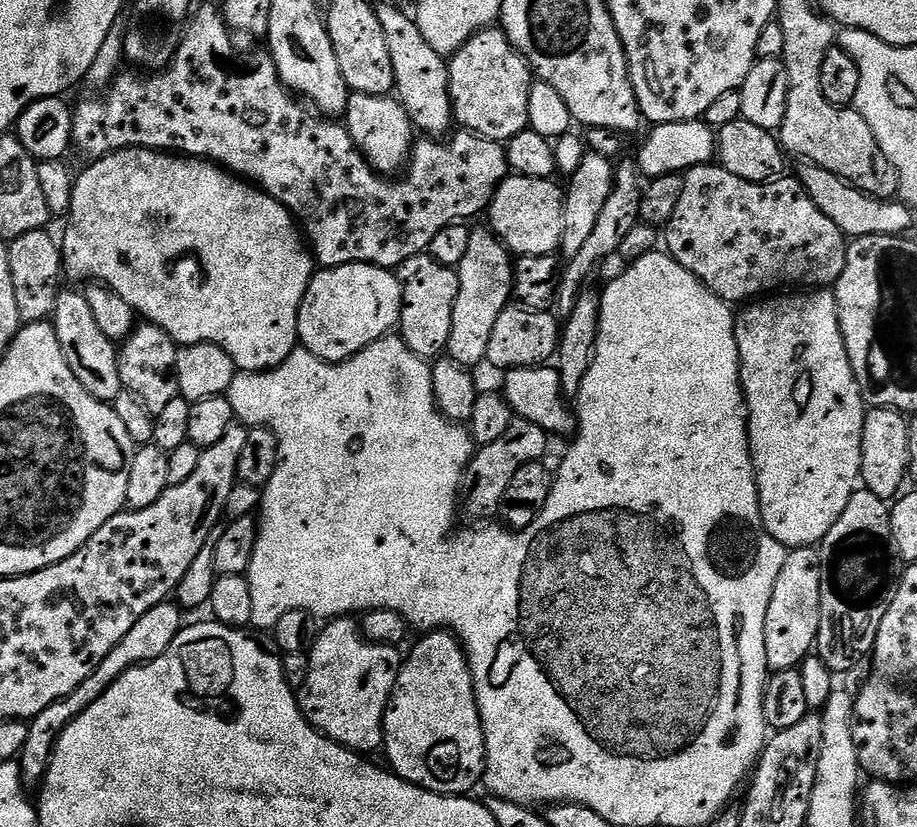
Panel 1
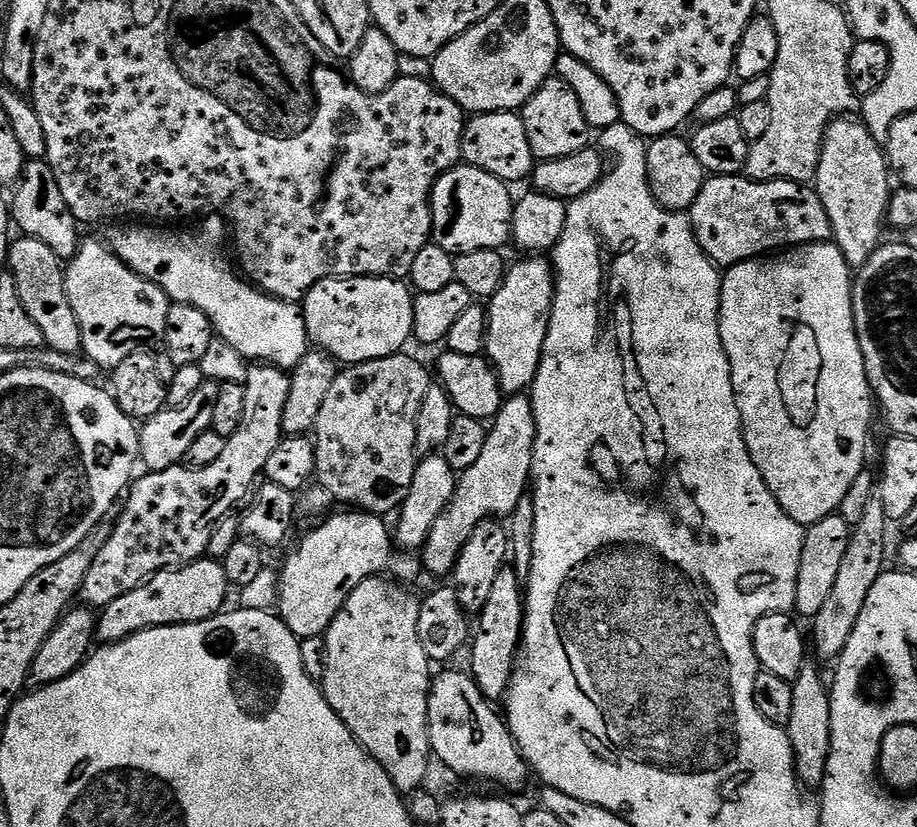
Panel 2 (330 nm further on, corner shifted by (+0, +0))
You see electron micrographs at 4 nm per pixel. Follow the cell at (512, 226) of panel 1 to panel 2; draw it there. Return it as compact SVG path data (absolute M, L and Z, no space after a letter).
M457 166L452 168L444 176L438 178L438 182L432 187L432 240L442 250L446 250L454 258L461 252L473 252L474 250L500 250L507 245L512 238L512 209L514 196L508 193L509 185L503 180L494 178L481 168L471 166Z

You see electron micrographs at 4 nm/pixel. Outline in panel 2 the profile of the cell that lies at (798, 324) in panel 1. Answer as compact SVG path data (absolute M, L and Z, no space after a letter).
M834 242L805 244L801 247L785 251L783 254L773 255L771 258L757 258L755 260L747 260L741 264L735 264L734 267L727 269L727 271L723 273L720 282L720 333L722 334L722 346L726 350L726 358L730 362L732 381L734 382L734 394L736 395L738 410L740 411L740 429L744 431L744 441L748 447L748 453L750 454L750 458L754 458L754 466L758 466L758 470L762 474L766 486L774 494L774 498L778 502L780 509L782 509L791 520L805 526L817 524L826 519L826 517L839 513L842 498L846 498L846 494L850 494L850 486L854 486L854 478L858 478L858 474L865 471L866 468L866 464L864 464L864 455L868 452L868 431L872 428L872 408L874 412L874 397L872 395L872 387L868 385L868 375L866 374L866 366L864 365L862 350L860 349L860 343L858 342L854 314L852 313L853 283L853 269L849 268L846 258L842 254L842 250Z

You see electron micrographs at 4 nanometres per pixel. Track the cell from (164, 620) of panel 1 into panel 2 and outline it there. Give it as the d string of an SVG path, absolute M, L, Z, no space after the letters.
M201 558L181 568L168 568L165 572L151 576L142 586L130 590L130 594L122 594L122 598L114 598L114 602L107 604L99 613L96 622L96 640L101 645L107 646L122 642L134 634L151 628L169 628L175 624L197 624L209 620L211 616L219 616L225 611L227 604L224 603L228 600L228 592L230 593L230 585L221 561Z

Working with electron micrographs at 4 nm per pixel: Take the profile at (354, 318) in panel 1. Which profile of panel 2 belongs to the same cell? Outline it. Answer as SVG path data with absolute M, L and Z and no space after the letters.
M335 276L318 282L302 301L309 341L344 366L395 356L407 340L413 339L413 299L413 289L405 281L390 276Z

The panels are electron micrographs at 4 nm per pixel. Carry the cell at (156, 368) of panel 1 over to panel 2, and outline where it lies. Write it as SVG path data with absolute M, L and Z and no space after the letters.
M85 239L81 243L80 248L76 252L76 256L73 260L67 261L64 269L64 281L66 282L66 294L70 298L70 307L74 309L74 314L78 317L78 326L82 330L82 352L87 359L93 360L101 370L111 370L118 366L118 362L123 362L124 359L130 358L130 354L135 352L142 352L151 349L152 343L157 343L158 338L163 337L166 330L166 314L170 307L170 301L168 296L161 290L154 282L150 282L146 278L139 276L132 268L128 268L117 256L114 255L111 248L103 239L100 240L88 240Z

